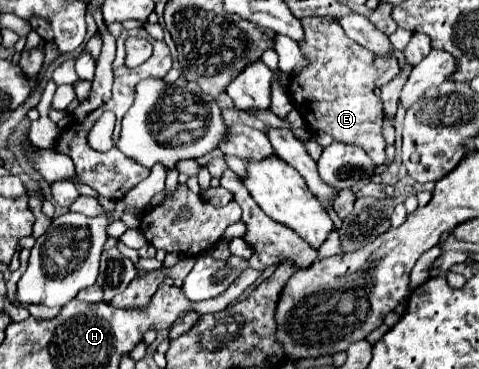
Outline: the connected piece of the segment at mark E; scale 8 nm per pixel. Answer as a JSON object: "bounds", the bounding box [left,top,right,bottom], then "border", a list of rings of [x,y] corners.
{"bounds":[288,17,400,165],"border":[[[306,17],[304,25],[304,41],[298,43],[302,53],[310,59],[310,65],[292,77],[288,95],[294,105],[302,111],[308,129],[312,133],[326,131],[336,141],[356,143],[366,149],[366,153],[376,161],[376,165],[386,163],[386,141],[382,135],[382,101],[374,95],[376,87],[386,85],[396,77],[400,65],[394,57],[382,59],[372,51],[356,45],[356,41],[348,39],[340,23],[332,17]]]}

